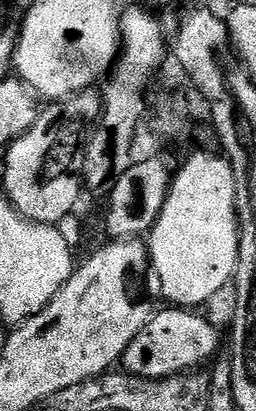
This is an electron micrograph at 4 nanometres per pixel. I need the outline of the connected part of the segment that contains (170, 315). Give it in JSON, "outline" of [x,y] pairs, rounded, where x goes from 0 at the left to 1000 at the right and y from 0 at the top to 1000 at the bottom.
{"outline":[[[699,745],[645,747],[645,759],[625,759],[590,771],[578,786],[563,791],[563,798],[539,815],[531,815],[531,830],[500,847],[492,859],[492,886],[500,876],[504,898],[527,900],[547,910],[578,910],[590,895],[641,895],[656,893],[656,900],[766,900],[797,883],[824,878],[832,869],[863,854],[867,839],[859,839],[859,808],[809,779],[797,769],[762,769],[770,762],[750,754],[723,754]]]}

